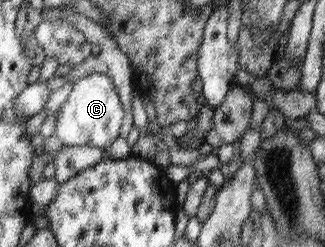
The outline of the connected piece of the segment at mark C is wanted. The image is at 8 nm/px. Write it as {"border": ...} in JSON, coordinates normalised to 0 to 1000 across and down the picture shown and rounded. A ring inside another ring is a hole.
{"border":[[[274,296],[225,332],[225,356],[175,462],[163,551],[197,591],[262,587],[323,607],[369,551],[378,470],[385,441],[342,312],[329,296]]]}

